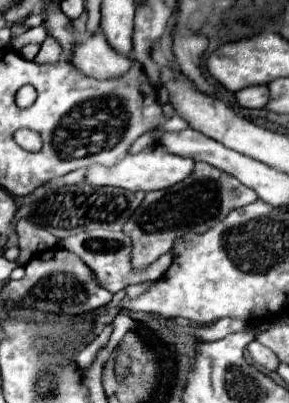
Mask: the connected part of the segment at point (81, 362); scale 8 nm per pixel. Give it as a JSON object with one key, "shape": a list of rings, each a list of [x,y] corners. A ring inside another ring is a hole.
{"shape":[[[110,323],[110,325],[106,325],[104,327],[104,331],[90,343],[90,345],[86,345],[86,349],[82,349],[80,351],[80,355],[76,357],[76,363],[78,363],[78,369],[80,371],[84,371],[84,369],[88,369],[92,363],[94,363],[94,359],[96,359],[96,355],[98,355],[98,351],[108,343],[108,339],[110,339],[110,335],[112,335],[112,329],[114,329],[114,325]]]}

